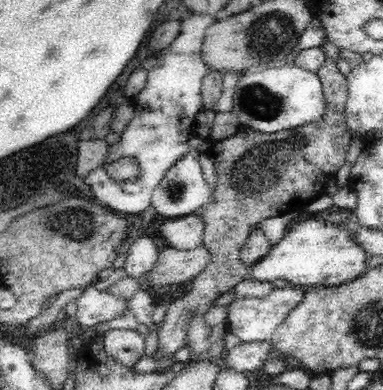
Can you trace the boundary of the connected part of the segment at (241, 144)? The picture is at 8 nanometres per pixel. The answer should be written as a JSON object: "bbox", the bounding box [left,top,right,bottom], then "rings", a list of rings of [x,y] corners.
{"bbox":[133,48,351,374],"rings":[[[329,48],[325,50],[327,58],[317,74],[323,84],[327,108],[319,122],[275,134],[261,134],[249,126],[241,126],[235,136],[213,144],[211,150],[205,152],[217,168],[219,182],[209,204],[199,208],[195,216],[205,220],[203,246],[209,248],[211,260],[205,270],[189,282],[189,294],[181,296],[167,308],[167,316],[163,318],[159,330],[157,352],[153,356],[143,356],[137,364],[133,364],[135,374],[169,370],[175,364],[175,352],[187,344],[189,320],[197,314],[207,314],[211,304],[221,294],[233,290],[239,282],[249,278],[249,270],[241,262],[241,248],[251,234],[251,226],[271,216],[293,212],[299,214],[315,198],[329,192],[329,184],[335,180],[337,170],[347,164],[347,154],[351,148],[351,130],[345,122],[345,104],[349,100],[347,78],[335,64],[335,52]]]}

